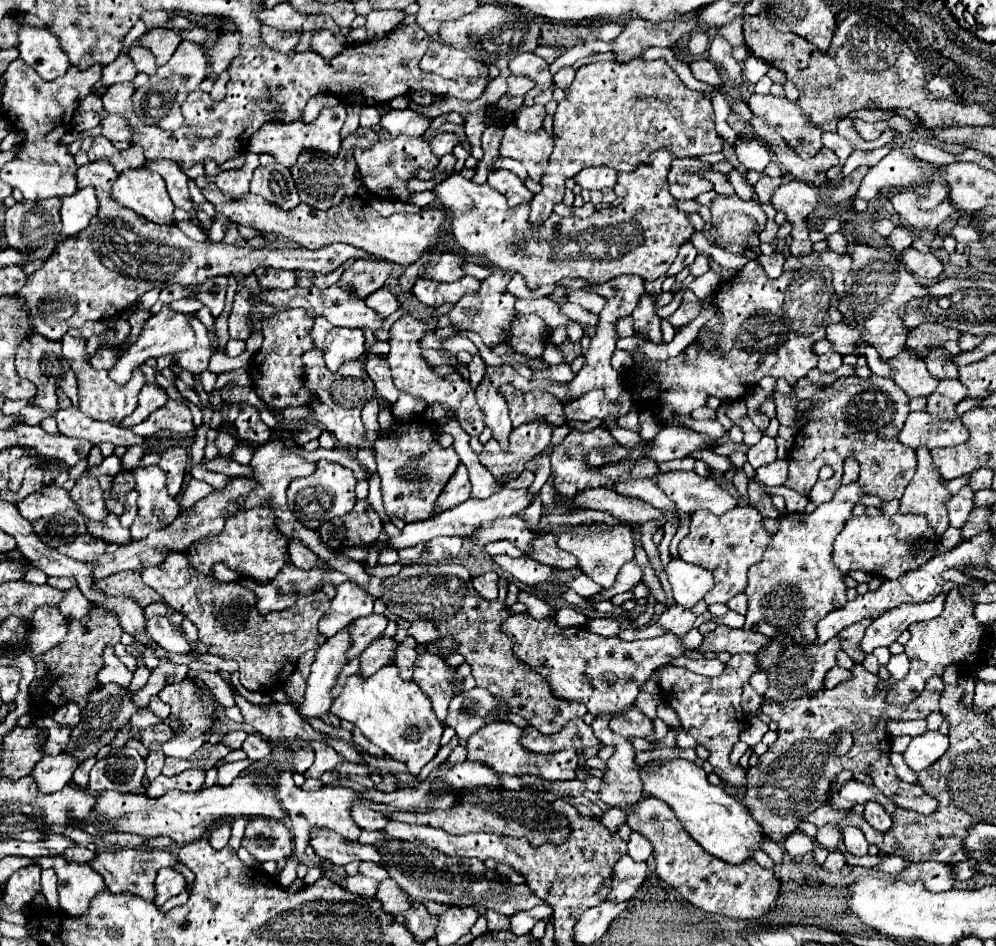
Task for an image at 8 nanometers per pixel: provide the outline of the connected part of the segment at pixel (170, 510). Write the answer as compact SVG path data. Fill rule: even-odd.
M137 468L133 470L135 476L135 490L139 492L137 500L137 516L131 526L131 536L135 540L143 540L151 530L167 528L175 516L179 516L177 500L167 496L165 476L159 468ZM151 526L151 528L149 528Z

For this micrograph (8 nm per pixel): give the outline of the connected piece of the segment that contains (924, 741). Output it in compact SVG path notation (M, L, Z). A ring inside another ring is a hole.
M925 732L909 742L907 750L903 752L903 758L913 772L921 772L929 768L933 762L937 762L947 752L947 748L947 736L943 736L941 732Z

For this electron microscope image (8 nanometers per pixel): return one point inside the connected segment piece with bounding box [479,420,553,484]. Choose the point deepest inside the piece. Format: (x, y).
(527, 441)

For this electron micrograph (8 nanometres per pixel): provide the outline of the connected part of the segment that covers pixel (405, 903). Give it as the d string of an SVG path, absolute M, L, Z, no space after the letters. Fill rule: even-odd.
M387 878L379 884L377 898L383 902L383 910L389 914L405 914L411 908L407 894L391 878Z

